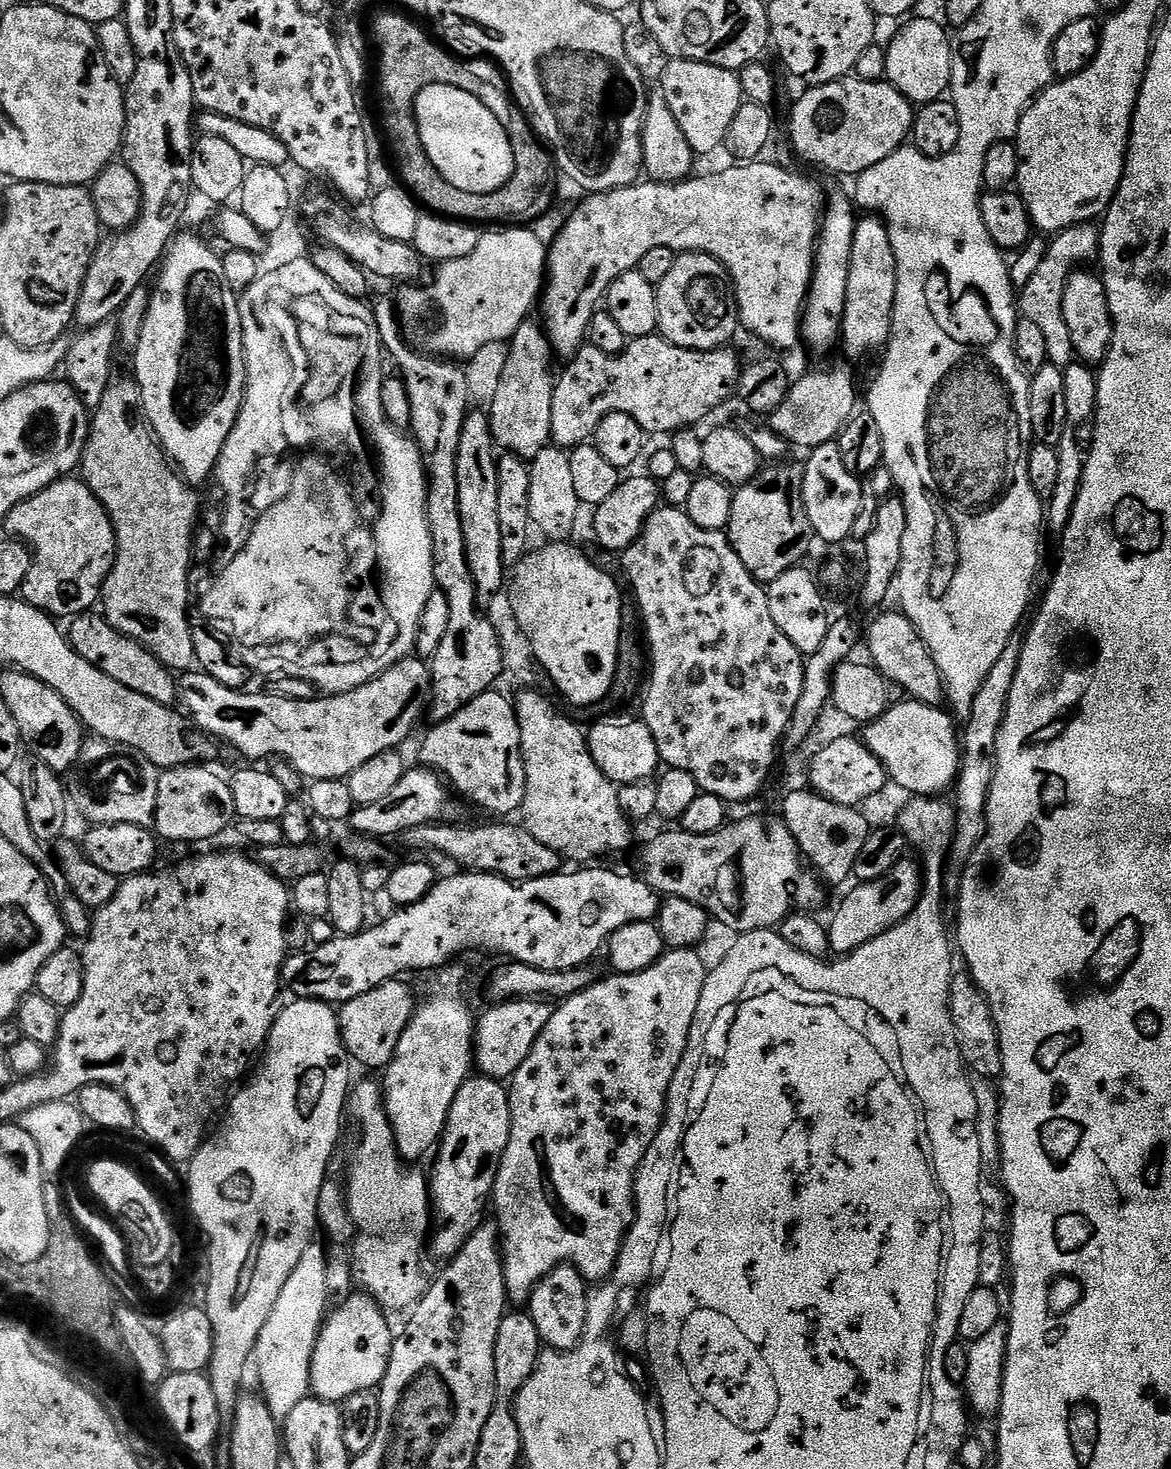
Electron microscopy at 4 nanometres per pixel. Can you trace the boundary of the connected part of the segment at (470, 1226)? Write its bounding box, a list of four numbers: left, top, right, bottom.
[430,1075,510,1258]

